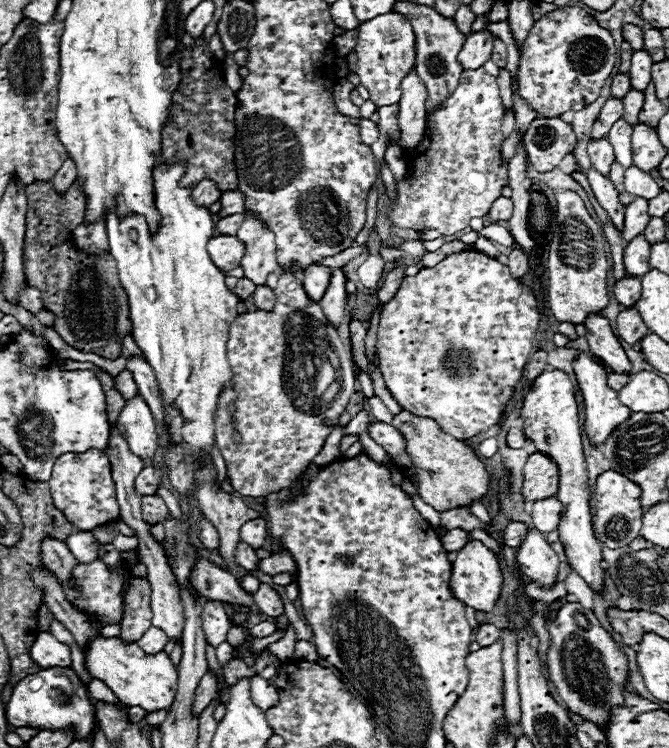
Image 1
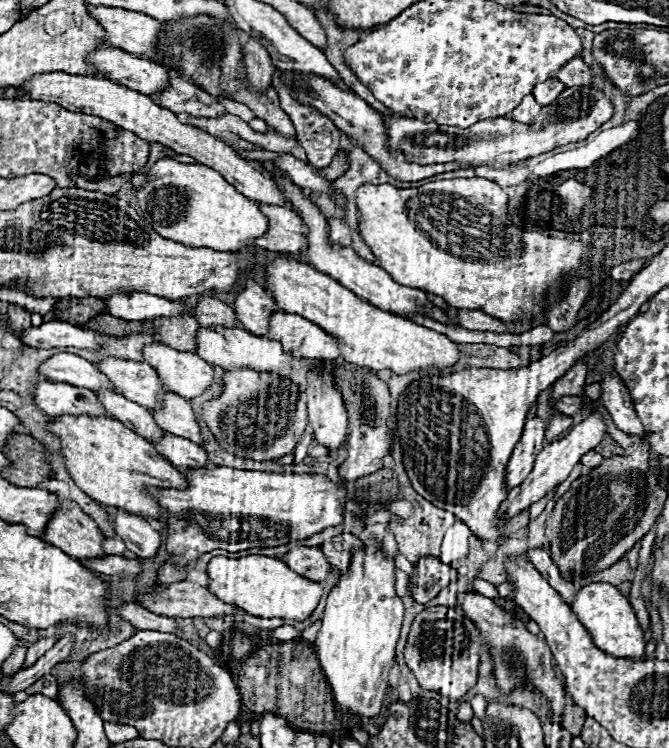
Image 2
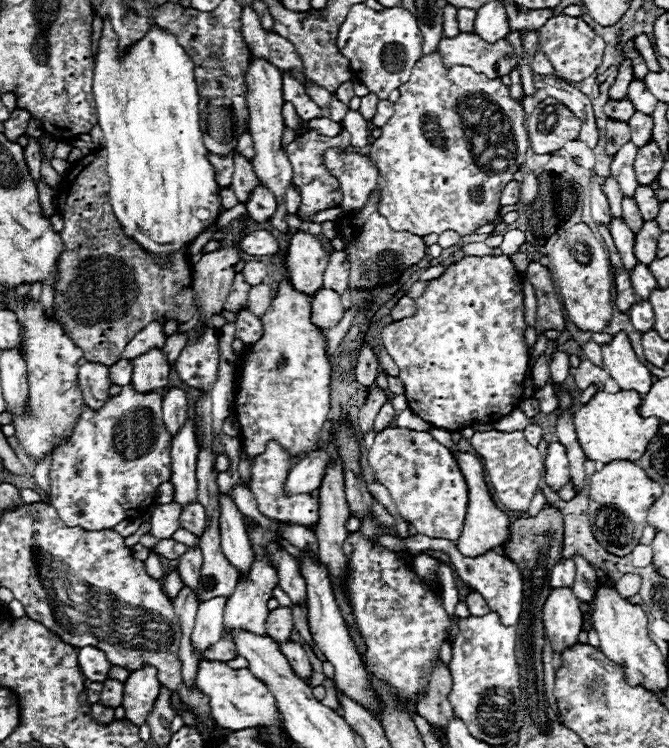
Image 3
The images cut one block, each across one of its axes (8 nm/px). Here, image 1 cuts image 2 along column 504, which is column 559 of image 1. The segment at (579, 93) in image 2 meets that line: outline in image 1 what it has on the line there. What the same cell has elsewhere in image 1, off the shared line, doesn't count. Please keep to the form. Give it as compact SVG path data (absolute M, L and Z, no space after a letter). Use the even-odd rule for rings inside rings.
M536 118L526 130L524 148L526 148L528 160L534 166L534 170L550 172L550 170L554 170L560 164L560 160L564 156L574 152L574 148L576 148L576 134L572 130L572 124L564 122L562 118Z

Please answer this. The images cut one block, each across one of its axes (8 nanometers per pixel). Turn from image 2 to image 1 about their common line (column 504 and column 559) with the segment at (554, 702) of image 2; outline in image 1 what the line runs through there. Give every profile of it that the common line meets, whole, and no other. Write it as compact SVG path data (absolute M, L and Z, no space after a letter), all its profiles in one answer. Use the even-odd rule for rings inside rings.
M568 602L558 610L558 616L554 620L554 628L550 632L550 648L546 654L546 666L550 672L550 680L554 682L560 698L566 702L566 706L582 716L584 720L594 722L600 730L606 728L610 720L610 708L612 706L624 706L624 690L628 684L628 658L622 652L622 648L614 642L614 638L600 626L598 618L584 608L582 604Z

